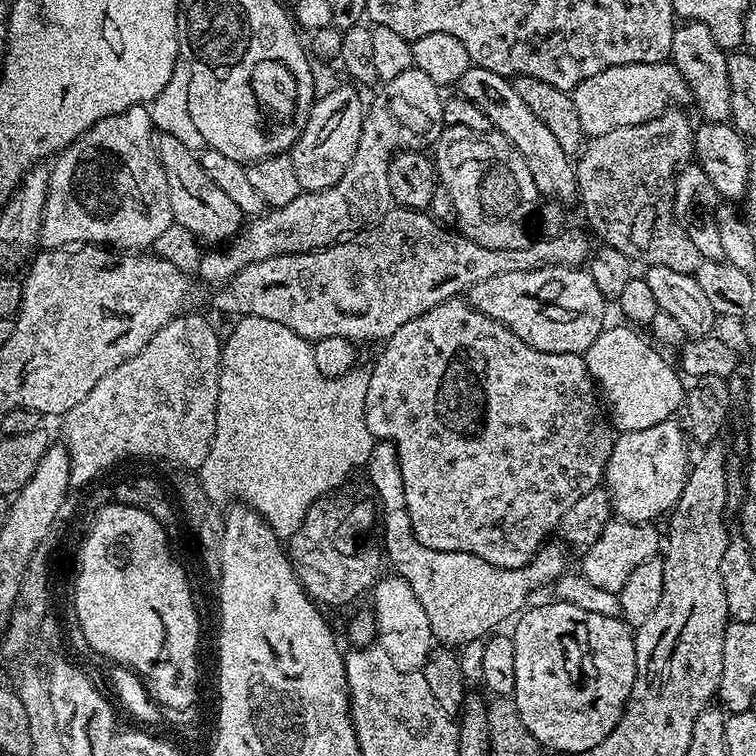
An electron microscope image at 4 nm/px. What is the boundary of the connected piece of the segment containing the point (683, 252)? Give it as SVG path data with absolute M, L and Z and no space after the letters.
M669 110L638 126L626 126L610 130L610 134L591 137L575 161L578 204L584 207L584 216L589 224L587 227L593 233L596 231L607 247L617 248L633 258L639 257L641 252L648 259L646 261L649 265L670 266L681 274L693 275L698 270L701 258L694 242L686 238L686 230L682 230L682 226L676 221L672 199L678 166L693 159L695 147L694 124L688 121L684 110Z

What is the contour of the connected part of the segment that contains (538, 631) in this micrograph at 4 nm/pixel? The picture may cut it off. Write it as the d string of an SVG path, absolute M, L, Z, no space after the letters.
M557 599L551 603L521 611L515 621L516 629L511 629L514 648L511 699L516 701L516 709L522 722L526 722L526 730L538 738L541 749L553 748L556 752L574 754L578 750L598 746L598 742L614 730L618 718L622 718L636 677L636 637L623 619L590 614L590 610L582 610Z

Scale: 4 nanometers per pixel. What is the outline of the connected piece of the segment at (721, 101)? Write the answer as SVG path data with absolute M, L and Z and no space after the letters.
M697 20L677 23L672 39L671 63L686 78L692 100L703 119L709 124L723 124L732 115L730 106L730 74L728 73L729 53L714 42L714 34Z

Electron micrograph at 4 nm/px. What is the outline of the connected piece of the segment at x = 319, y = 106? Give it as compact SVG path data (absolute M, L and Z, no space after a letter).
M332 88L325 96L323 93L313 103L306 126L290 149L294 174L298 174L298 182L305 192L334 186L346 174L346 166L354 162L354 150L358 150L358 138L362 138L366 104L360 101L357 89L352 88Z

